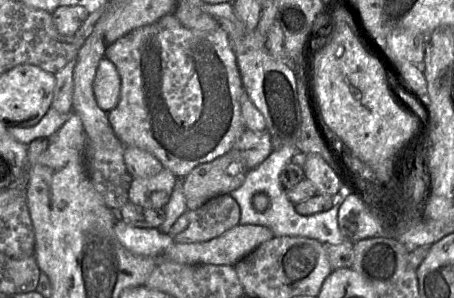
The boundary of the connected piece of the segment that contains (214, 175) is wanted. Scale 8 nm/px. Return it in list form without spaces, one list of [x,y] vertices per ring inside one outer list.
[[[231,150],[195,167],[183,178],[187,209],[195,210],[211,198],[231,193],[243,183],[247,172],[244,161]]]

